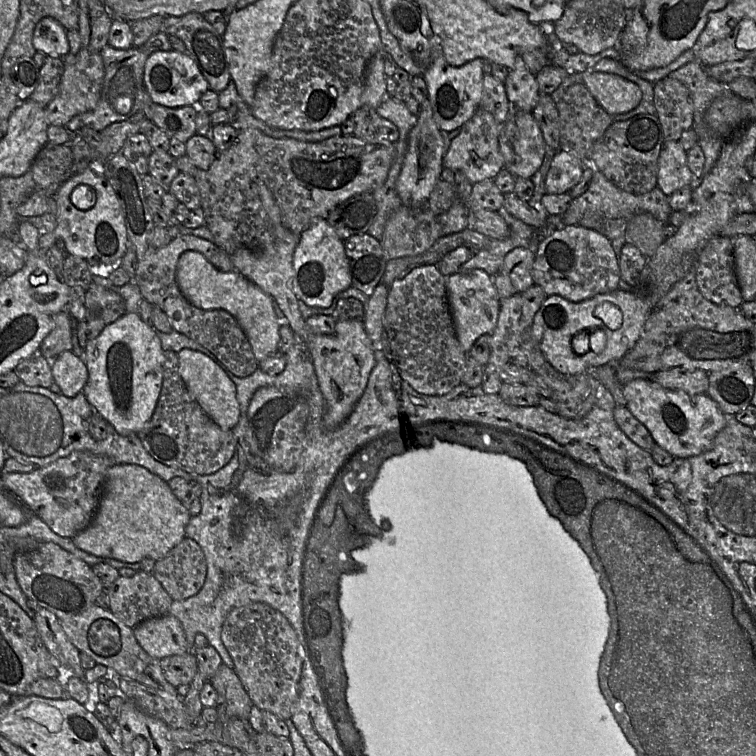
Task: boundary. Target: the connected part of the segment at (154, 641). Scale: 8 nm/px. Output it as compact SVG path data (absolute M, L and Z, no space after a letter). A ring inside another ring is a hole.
M168 613L144 620L133 633L141 647L159 660L191 651L180 621Z

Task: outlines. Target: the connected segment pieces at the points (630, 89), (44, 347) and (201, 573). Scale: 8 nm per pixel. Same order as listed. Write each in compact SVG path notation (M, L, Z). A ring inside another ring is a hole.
M590 70L583 73L583 84L611 116L635 109L642 100L637 84L615 74Z
M67 311L59 313L54 322L54 327L43 339L39 353L46 359L53 360L64 351L72 349L72 318Z
M185 537L166 556L156 560L152 574L173 600L185 600L199 592L205 582L206 560L204 553L195 540Z

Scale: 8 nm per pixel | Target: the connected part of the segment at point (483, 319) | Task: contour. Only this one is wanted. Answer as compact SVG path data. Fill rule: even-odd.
M484 270L458 271L446 280L449 306L462 349L468 354L474 342L495 329L500 311L500 297L493 277Z

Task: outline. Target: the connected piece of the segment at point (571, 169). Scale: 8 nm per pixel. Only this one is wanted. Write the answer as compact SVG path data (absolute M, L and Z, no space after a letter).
M558 150L553 156L546 175L545 187L549 194L569 193L581 180L583 162L573 153Z

